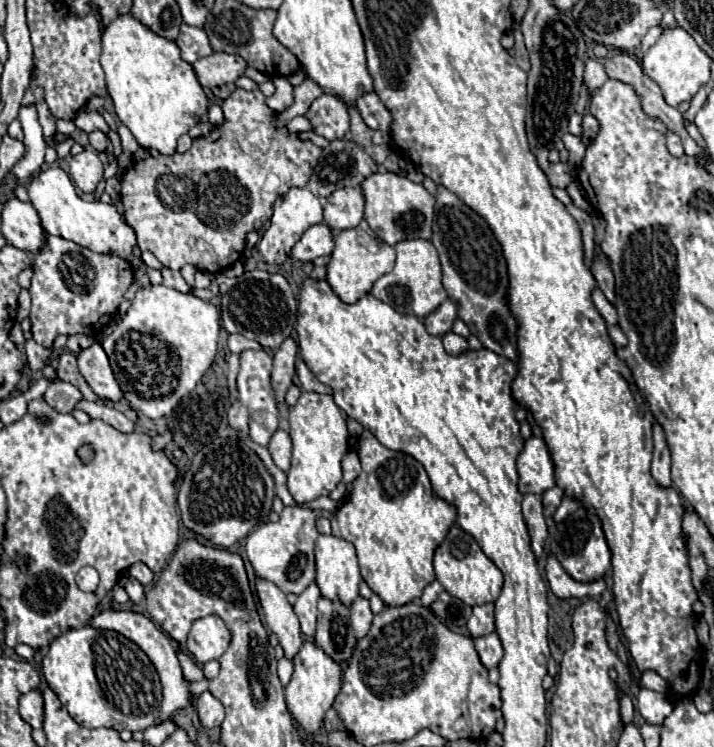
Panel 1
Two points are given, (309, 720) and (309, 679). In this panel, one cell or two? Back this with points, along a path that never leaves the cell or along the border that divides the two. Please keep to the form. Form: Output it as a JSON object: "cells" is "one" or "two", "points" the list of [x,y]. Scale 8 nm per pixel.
{"cells":"one","points":[[314,700]]}

